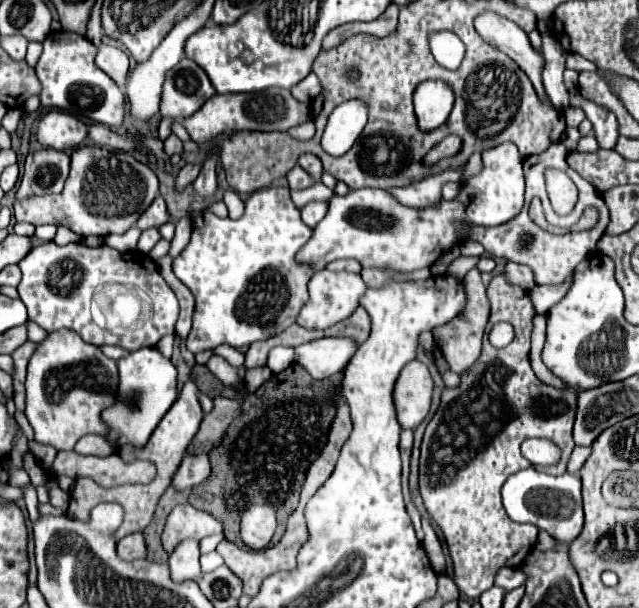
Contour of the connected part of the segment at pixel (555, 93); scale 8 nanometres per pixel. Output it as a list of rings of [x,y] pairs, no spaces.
[[[545,33],[542,35],[542,55],[545,60],[542,80],[546,94],[557,109],[565,110],[569,107],[569,93],[563,80],[567,52],[552,33]]]

